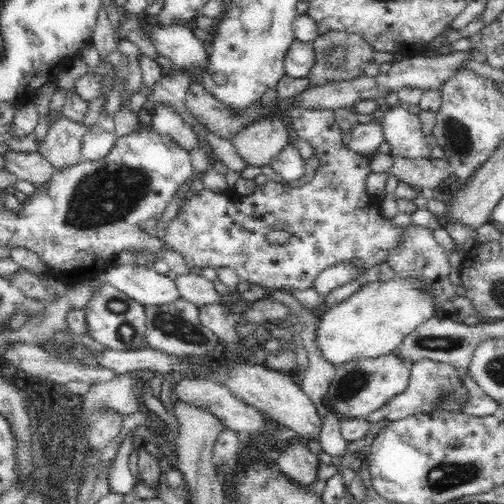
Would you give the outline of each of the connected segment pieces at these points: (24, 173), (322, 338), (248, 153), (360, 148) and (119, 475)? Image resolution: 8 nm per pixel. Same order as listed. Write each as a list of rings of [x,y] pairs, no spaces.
[[[8,151],[6,155],[6,170],[17,176],[18,180],[29,182],[35,190],[42,190],[52,174],[53,166],[40,153],[34,151]]]
[[[397,276],[394,277],[393,281],[385,283],[364,284],[357,292],[332,306],[330,310],[326,310],[320,316],[320,322],[314,330],[314,343],[316,343],[316,349],[320,351],[324,361],[340,368],[347,362],[366,361],[387,356],[397,350],[402,340],[411,334],[418,324],[434,317],[435,310],[432,307],[434,301],[427,296],[423,284],[417,280],[402,280]]]
[[[278,115],[254,121],[232,135],[231,143],[245,166],[262,166],[267,171],[270,164],[288,140],[286,123]]]
[[[379,116],[364,119],[347,131],[341,131],[340,142],[348,150],[363,156],[372,153],[384,142]]]
[[[128,434],[118,448],[116,463],[109,471],[107,477],[109,492],[112,492],[112,494],[126,494],[137,483],[134,476],[130,473],[130,469],[128,469],[129,455],[136,444],[132,440],[131,435]]]

